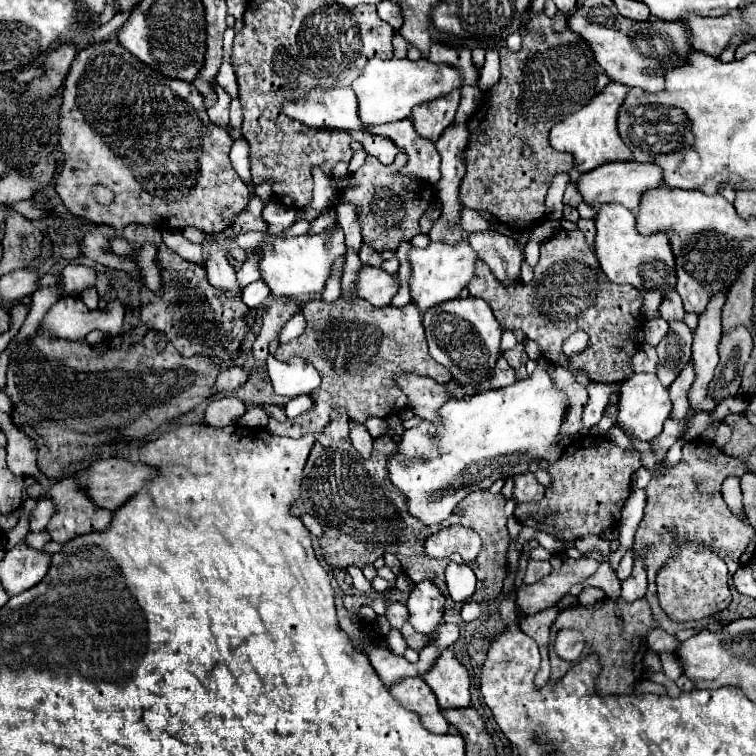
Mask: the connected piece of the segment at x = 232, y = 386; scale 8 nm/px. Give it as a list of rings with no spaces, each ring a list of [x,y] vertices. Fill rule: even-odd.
[[[228,368],[224,372],[220,372],[218,380],[214,382],[214,394],[212,396],[220,396],[220,394],[228,394],[228,392],[234,392],[238,390],[244,382],[248,380],[248,372],[244,368]]]

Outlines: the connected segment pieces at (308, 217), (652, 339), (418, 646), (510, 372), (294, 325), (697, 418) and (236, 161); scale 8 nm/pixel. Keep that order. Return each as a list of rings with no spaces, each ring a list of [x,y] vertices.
[[[314,168],[312,176],[314,176],[314,198],[312,198],[312,202],[306,208],[298,210],[296,222],[300,222],[300,220],[314,222],[326,210],[326,206],[332,202],[334,194],[336,194],[332,176],[326,176],[320,168]]]
[[[658,316],[658,318],[652,318],[652,320],[644,322],[644,335],[646,338],[646,344],[657,346],[667,332],[668,322],[666,322],[666,320],[662,320],[660,316]]]
[[[409,622],[402,627],[400,632],[404,640],[410,644],[410,648],[414,648],[416,652],[420,652],[420,650],[426,646],[426,636],[424,636],[424,634],[418,634]]]
[[[498,358],[494,376],[492,376],[488,382],[484,382],[482,388],[478,388],[478,392],[490,390],[490,388],[502,388],[502,386],[508,386],[508,384],[514,384],[514,382],[516,382],[516,372],[514,372],[514,368],[510,368],[510,364],[508,364],[504,358]]]
[[[298,312],[298,314],[294,314],[294,318],[290,318],[288,324],[282,328],[280,342],[290,342],[290,340],[294,340],[294,336],[300,336],[304,330],[306,330],[306,318],[304,318],[302,312]]]
[[[696,412],[688,424],[688,432],[684,438],[692,440],[696,436],[702,436],[702,432],[706,432],[712,424],[714,424],[714,412]]]
[[[244,138],[234,140],[232,150],[230,150],[230,160],[232,160],[236,172],[240,174],[240,178],[242,178],[246,184],[250,184],[250,160],[248,160],[248,154],[250,154],[248,142],[246,142]]]

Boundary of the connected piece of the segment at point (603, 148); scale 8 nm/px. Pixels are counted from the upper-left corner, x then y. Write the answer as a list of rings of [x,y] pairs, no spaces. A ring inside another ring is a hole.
[[[612,82],[610,86],[606,86],[606,90],[600,92],[590,104],[586,104],[584,108],[580,108],[576,114],[568,116],[566,120],[554,124],[554,128],[550,130],[550,146],[560,152],[572,154],[574,166],[580,172],[590,172],[606,162],[632,160],[632,152],[622,142],[622,138],[618,134],[618,122],[616,122],[620,104],[624,102],[626,94],[628,94],[628,86],[624,86],[624,84]]]

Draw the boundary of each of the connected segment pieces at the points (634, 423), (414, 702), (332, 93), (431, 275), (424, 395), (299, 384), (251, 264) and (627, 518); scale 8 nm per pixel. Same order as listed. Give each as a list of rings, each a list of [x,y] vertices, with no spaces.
[[[634,374],[630,380],[622,382],[620,388],[620,410],[618,410],[618,426],[626,432],[634,434],[640,440],[654,440],[660,432],[664,422],[672,412],[668,388],[662,386],[656,374]]]
[[[406,678],[398,680],[394,688],[390,688],[390,694],[408,710],[414,710],[424,728],[434,734],[446,734],[448,722],[442,716],[434,692],[428,688],[428,684],[422,678]]]
[[[310,88],[304,90],[300,100],[284,100],[282,110],[286,116],[306,126],[330,126],[364,130],[358,120],[358,104],[352,88]]]
[[[460,240],[458,244],[442,244],[442,242],[430,242],[428,248],[412,248],[408,254],[412,274],[410,274],[410,292],[414,304],[426,312],[436,304],[442,304],[446,300],[454,300],[460,296],[460,290],[468,286],[468,282],[474,276],[476,268],[476,252],[470,248],[468,240]]]
[[[398,374],[394,376],[394,380],[406,392],[408,404],[414,410],[414,414],[424,420],[438,422],[442,404],[448,400],[454,400],[446,384],[440,384],[436,380],[422,378],[418,374]]]
[[[268,358],[266,366],[268,366],[274,392],[280,396],[294,398],[300,394],[310,394],[320,384],[318,370],[302,358],[290,358],[286,362]]]
[[[258,248],[240,266],[240,270],[238,270],[238,282],[240,282],[240,286],[250,284],[254,280],[262,280],[262,274],[260,274],[260,256],[262,256],[262,250]]]
[[[634,490],[630,494],[630,498],[626,500],[624,508],[622,508],[622,518],[620,518],[620,548],[610,556],[610,564],[616,570],[620,558],[624,556],[624,552],[632,546],[634,542],[634,532],[642,520],[642,512],[644,512],[644,504],[646,504],[646,494],[644,490]]]

